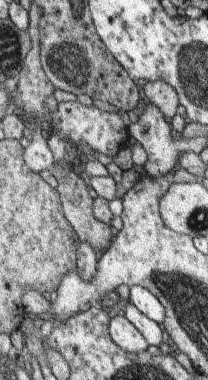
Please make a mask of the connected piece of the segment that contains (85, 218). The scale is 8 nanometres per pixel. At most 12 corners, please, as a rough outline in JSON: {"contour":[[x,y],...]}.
{"contour":[[75,168],[50,171],[63,215],[81,241],[108,249],[115,230],[94,217],[89,185]]}

